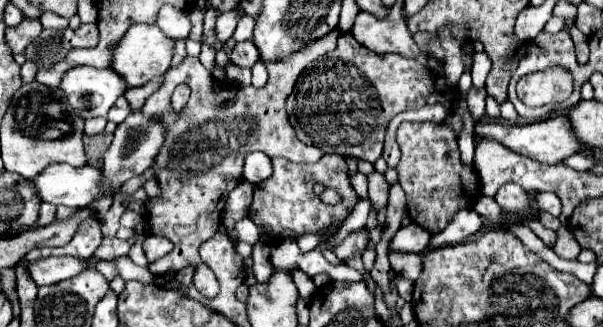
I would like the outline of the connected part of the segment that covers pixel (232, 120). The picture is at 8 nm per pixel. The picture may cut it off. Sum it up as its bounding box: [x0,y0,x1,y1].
[143,30,339,274]

